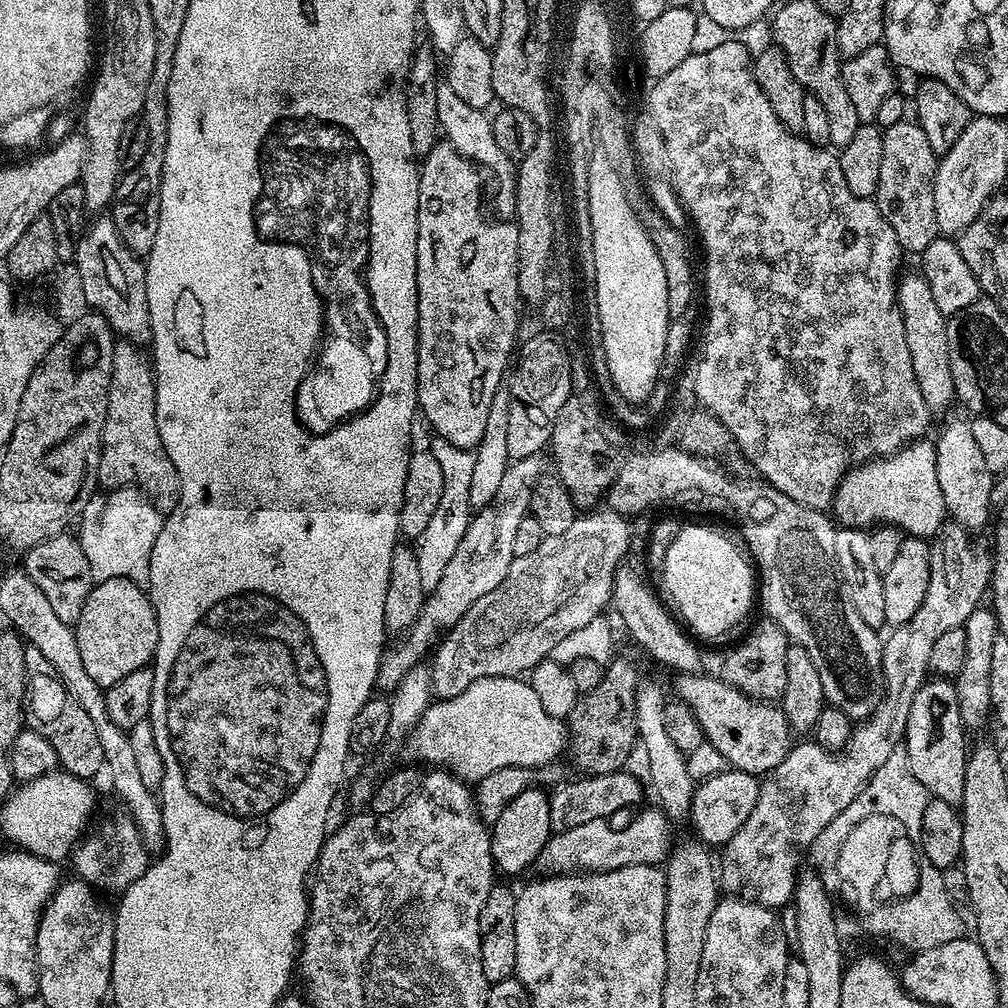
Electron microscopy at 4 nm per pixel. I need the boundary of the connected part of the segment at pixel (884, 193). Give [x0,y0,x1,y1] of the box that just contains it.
[874,118,940,254]

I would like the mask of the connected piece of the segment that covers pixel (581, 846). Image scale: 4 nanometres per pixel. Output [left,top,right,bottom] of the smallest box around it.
[538,810,674,874]

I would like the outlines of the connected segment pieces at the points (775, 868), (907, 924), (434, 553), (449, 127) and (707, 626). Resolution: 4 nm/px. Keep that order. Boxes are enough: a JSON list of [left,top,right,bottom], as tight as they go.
[[718,522,993,910],[863,862,965,954],[414,438,475,593],[435,80,516,216],[662,523,754,641]]

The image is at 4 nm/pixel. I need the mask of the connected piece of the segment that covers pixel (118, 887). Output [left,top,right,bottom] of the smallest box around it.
[70,815,150,894]

